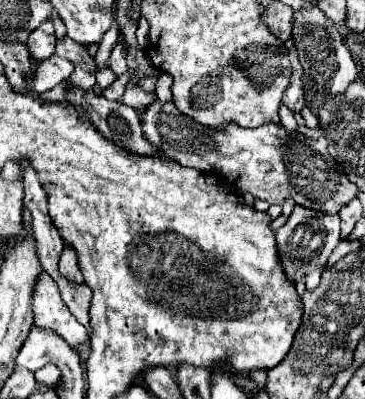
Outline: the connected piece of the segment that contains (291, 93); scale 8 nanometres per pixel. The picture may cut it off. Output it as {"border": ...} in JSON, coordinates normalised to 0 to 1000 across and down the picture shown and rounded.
{"border":[[[786,100],[781,105],[781,120],[792,130],[792,145],[797,145],[797,170],[803,170],[803,185],[797,185],[797,211],[786,216],[781,236],[775,236],[775,261],[797,276],[797,281],[825,281],[836,256],[830,256],[830,170],[825,160],[814,155],[814,135],[808,135],[808,120],[803,120],[803,100]]]}

